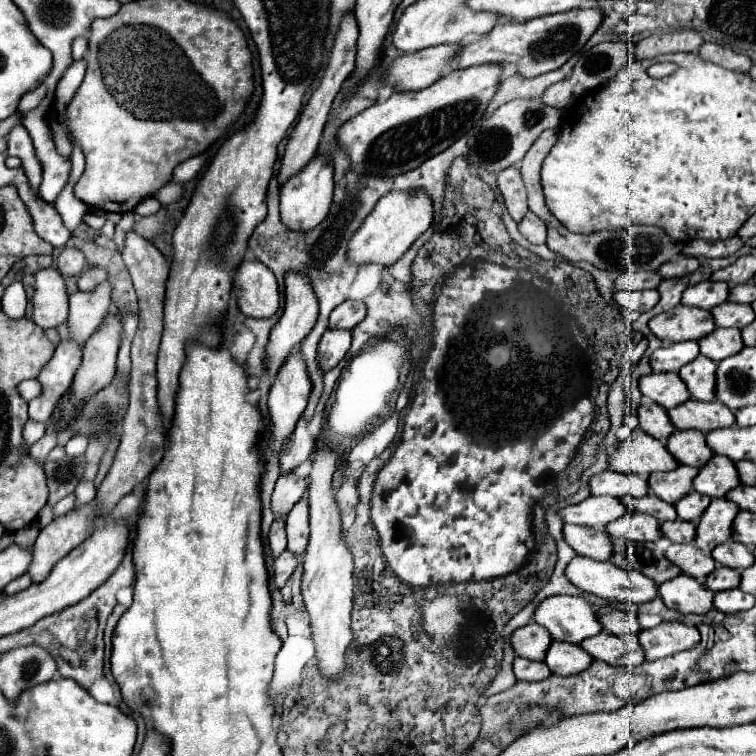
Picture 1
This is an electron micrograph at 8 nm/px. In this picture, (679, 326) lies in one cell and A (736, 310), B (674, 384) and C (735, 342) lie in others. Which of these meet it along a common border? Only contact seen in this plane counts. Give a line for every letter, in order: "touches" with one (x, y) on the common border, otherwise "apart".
A: touches (713, 318)
B: apart
C: touches (707, 334)

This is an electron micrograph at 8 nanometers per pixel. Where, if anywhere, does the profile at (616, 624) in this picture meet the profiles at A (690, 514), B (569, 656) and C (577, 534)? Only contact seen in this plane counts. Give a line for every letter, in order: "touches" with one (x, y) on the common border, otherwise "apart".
A: apart
B: apart
C: apart

